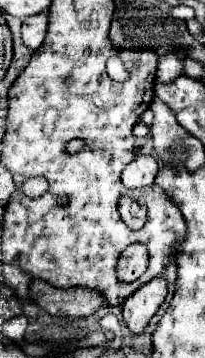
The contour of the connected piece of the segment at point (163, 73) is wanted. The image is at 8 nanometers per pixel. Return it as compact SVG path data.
M166 56L158 62L158 74L156 74L158 82L172 82L174 78L178 78L178 74L184 74L182 72L182 60Z

